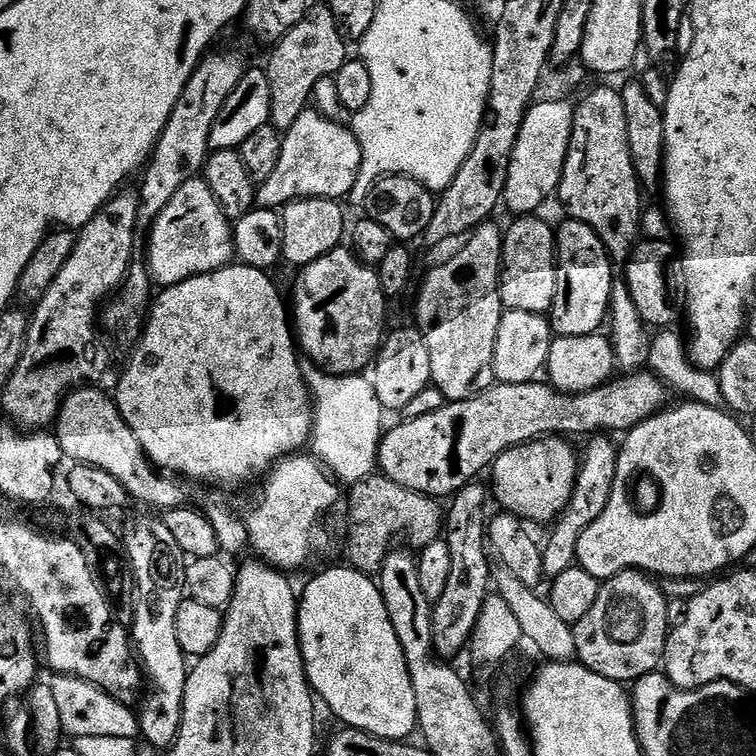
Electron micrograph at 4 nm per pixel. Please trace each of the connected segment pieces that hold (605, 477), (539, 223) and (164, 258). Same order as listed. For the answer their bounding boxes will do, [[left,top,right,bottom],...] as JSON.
[[543,434,618,578],[500,215,560,314],[146,178,234,289]]

